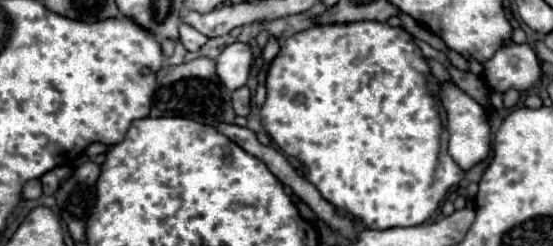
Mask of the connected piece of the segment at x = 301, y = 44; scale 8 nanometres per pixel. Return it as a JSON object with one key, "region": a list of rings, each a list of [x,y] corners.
{"region":[[[360,21],[360,23],[346,23],[346,25],[322,25],[308,31],[300,31],[292,37],[288,37],[282,47],[280,55],[276,55],[274,63],[268,69],[266,77],[266,89],[268,97],[264,107],[260,109],[260,121],[268,135],[274,139],[274,143],[286,153],[296,159],[300,159],[308,167],[308,181],[320,191],[320,195],[334,205],[338,211],[346,211],[348,215],[362,221],[368,229],[390,229],[390,227],[414,227],[422,225],[438,207],[438,203],[444,199],[446,191],[457,185],[462,180],[464,172],[456,164],[456,161],[446,153],[446,141],[440,143],[440,131],[442,123],[436,109],[436,99],[428,93],[426,81],[430,75],[430,67],[420,53],[420,49],[414,45],[412,35],[402,27],[390,27],[386,23],[372,23],[372,21]]]}

